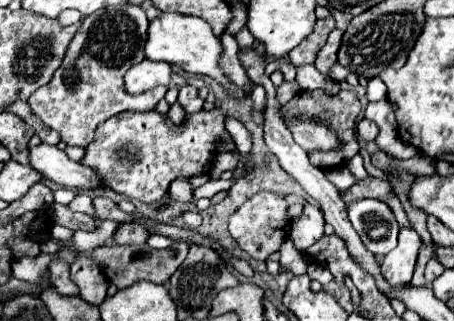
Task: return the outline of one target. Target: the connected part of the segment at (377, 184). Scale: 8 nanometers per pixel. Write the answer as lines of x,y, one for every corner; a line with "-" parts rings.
368,178
368,180
364,180
364,182
344,190
344,192
340,192
340,196
342,196
344,202
360,200
360,198
380,198
380,200
384,200
392,208
400,228
411,227
407,214
404,212
402,204
400,204
400,200
398,200
398,196
392,196
392,186
390,186
388,180

